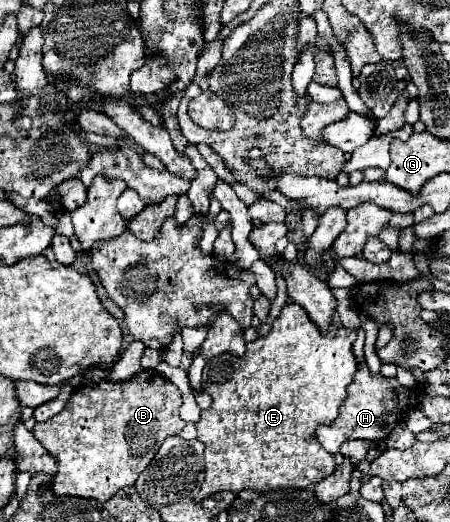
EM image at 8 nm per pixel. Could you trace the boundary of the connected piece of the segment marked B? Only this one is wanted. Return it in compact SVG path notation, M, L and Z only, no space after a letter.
M156 371L104 385L100 389L102 395L96 397L91 384L79 387L58 415L36 423L32 429L34 437L56 455L58 471L52 479L56 495L110 499L118 489L134 485L162 441L170 435L180 435L186 425L178 415L178 407L182 405L178 387Z

